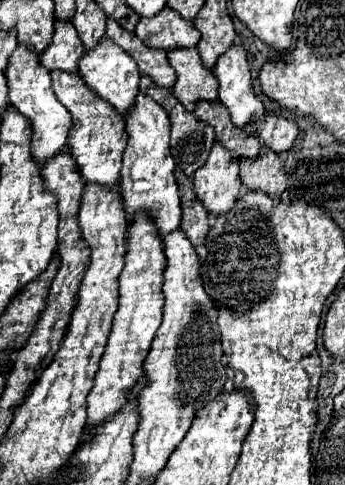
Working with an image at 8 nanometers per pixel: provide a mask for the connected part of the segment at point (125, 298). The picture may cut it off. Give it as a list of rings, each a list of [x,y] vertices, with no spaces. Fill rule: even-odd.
[[[139,214],[135,216],[129,230],[129,250],[125,256],[125,268],[119,276],[119,308],[113,318],[113,328],[107,338],[99,370],[95,374],[95,384],[87,396],[87,422],[79,446],[91,440],[91,436],[95,436],[95,430],[103,426],[109,416],[115,416],[115,412],[119,412],[123,404],[127,404],[131,388],[143,376],[143,362],[163,316],[163,268],[165,254],[161,238],[157,236],[151,220],[145,214]]]

